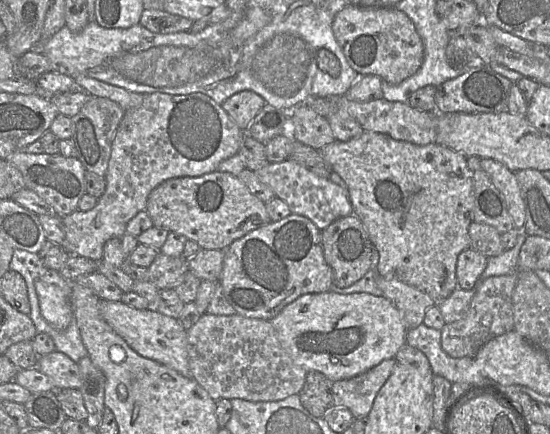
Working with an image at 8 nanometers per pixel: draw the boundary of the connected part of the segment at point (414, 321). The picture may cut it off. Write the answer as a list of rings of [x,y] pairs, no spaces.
[[[379,275],[376,283],[382,296],[389,299],[399,310],[408,330],[421,325],[426,310],[436,304],[430,295],[395,276]]]

